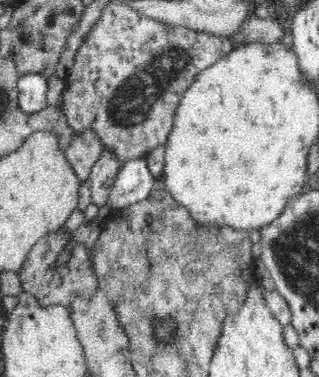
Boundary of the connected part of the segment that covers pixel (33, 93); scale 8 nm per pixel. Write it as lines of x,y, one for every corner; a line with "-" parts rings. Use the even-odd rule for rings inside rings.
30,73
29,75
21,76
16,85
18,87
17,99
21,113
33,115
47,106
45,96
47,82
40,74

